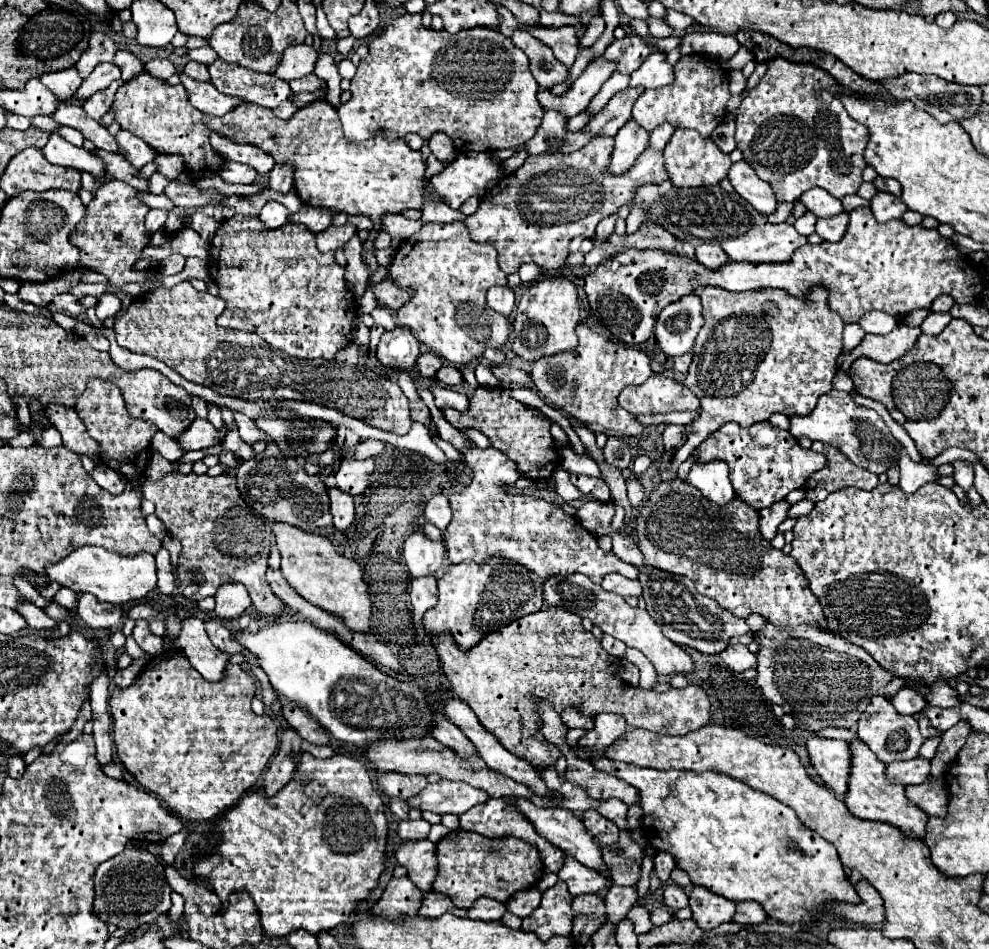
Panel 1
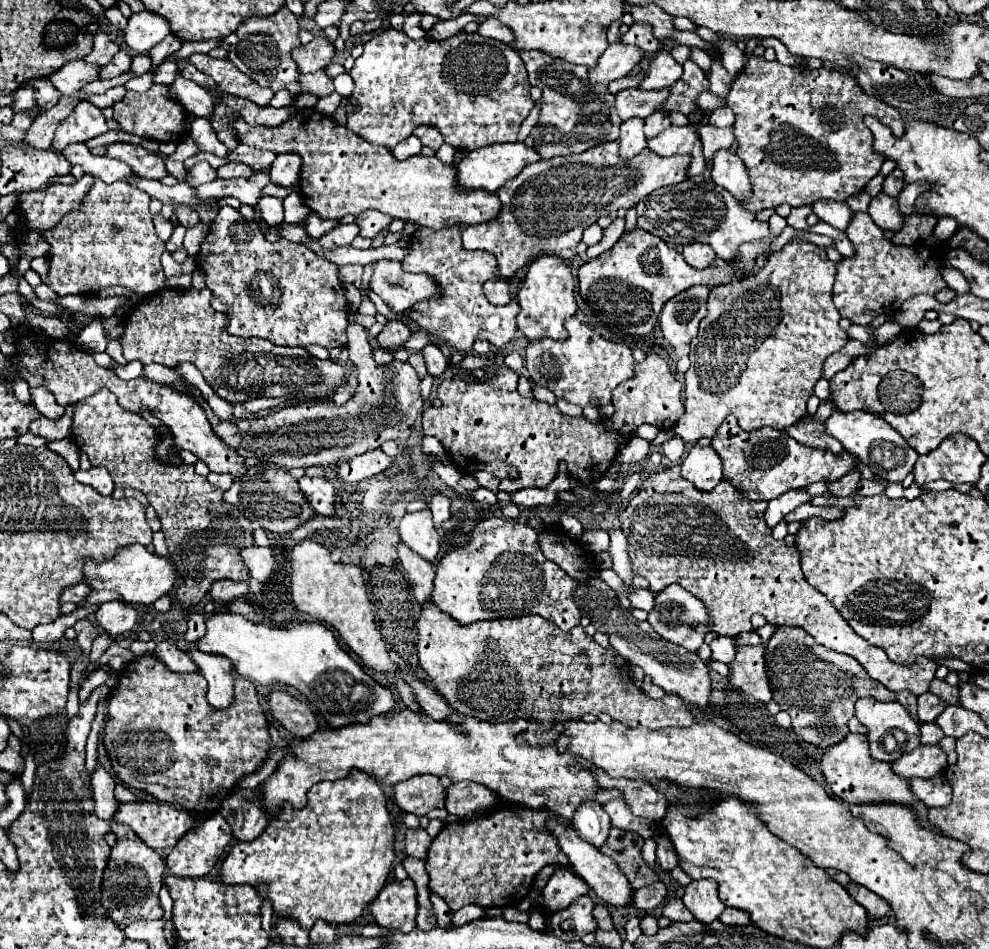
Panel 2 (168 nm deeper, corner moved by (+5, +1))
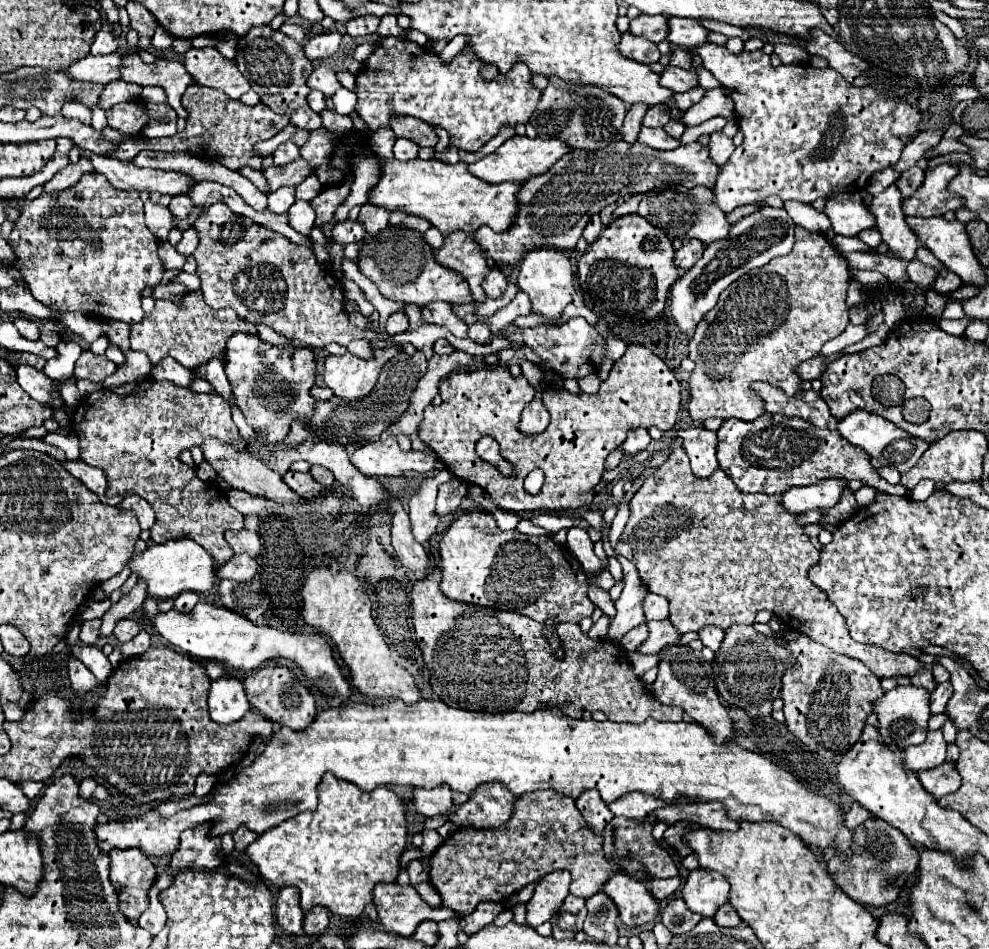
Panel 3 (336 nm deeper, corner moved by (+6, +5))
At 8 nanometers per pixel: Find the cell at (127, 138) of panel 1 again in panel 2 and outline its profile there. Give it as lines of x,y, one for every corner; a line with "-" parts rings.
80,101
74,111
58,125
52,147
60,151
70,143
86,143
106,131
108,127
102,111
90,101

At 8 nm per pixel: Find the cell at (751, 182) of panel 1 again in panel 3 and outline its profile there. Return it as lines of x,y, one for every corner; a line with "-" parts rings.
713,133
711,141
709,141
709,155
715,161
715,165
719,169
723,169
729,163
729,157
733,155
735,145
729,137
725,137
723,133

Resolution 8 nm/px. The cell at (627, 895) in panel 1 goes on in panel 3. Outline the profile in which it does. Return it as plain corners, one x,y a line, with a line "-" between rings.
669,877
669,879
651,879
649,881
649,893
655,899
667,899
673,895
679,887
679,877

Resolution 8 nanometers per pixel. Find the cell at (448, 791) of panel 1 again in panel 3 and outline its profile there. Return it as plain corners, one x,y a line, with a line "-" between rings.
483,783
479,785
465,803
457,805
455,811
449,813
449,821
459,825
475,825
475,827
499,827
511,817
511,809
515,803
515,795
507,793
499,783

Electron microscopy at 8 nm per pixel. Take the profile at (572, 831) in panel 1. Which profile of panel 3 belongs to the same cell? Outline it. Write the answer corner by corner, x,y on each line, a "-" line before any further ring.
615,873
601,889
613,899
625,925
645,925
657,915
657,901
651,897
647,883
625,873

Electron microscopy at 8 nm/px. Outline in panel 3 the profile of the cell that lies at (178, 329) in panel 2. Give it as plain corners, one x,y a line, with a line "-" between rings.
193,291
183,297
181,303
175,301
155,301
155,309
145,313
143,319
131,325
131,349
141,351
149,357
151,365
157,365
163,357
171,355
181,365
189,367
195,377
199,377
199,367
211,359
225,359
225,343
235,333
247,333
257,337
257,329
239,319
233,309
213,311
205,305
203,293

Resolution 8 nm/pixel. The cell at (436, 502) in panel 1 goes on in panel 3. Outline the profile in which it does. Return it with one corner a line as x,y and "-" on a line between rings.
455,479
453,483
443,483
437,495
437,515
447,515
457,511
465,493
467,493
467,485
461,479

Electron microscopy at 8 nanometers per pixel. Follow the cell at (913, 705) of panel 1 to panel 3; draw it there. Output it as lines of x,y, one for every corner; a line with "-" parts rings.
939,683
937,689
931,693
931,699
929,699
929,709
931,709
931,715
937,715
937,713
945,713
945,707
947,707
947,701
951,699
953,695
953,687
951,683

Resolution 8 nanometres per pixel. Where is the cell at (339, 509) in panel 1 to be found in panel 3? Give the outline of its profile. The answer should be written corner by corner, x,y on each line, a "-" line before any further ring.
289,471
283,475
283,481
305,501
315,501
321,495
321,485
311,477
311,473
297,473

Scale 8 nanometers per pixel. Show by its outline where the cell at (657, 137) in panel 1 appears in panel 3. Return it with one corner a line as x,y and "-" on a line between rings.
655,105
655,107
649,107
649,111
645,113
643,125
645,127
665,127
669,119
671,119
671,109
665,105

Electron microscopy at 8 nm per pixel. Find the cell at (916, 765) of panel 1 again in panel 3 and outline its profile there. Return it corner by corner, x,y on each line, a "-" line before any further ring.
929,731
925,743
905,749
905,767
911,771
933,769
945,761
945,739
941,731

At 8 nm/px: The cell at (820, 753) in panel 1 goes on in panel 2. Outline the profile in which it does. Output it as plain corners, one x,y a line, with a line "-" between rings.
850,733
842,743
830,747
826,753
824,753
824,759
822,759
822,773
828,781
828,787
832,789
832,793
846,801
846,803
856,803
856,805
866,805
866,803
886,803
886,801
892,801
892,803
900,803
900,805
906,805
910,807
914,813
916,813
916,819
918,823
924,827
924,829
930,829
930,831
936,831
936,833
942,833
940,829
936,829
934,825
930,825
928,821
928,807
916,799
916,795
910,791
910,785
906,779
898,777
894,771
892,771
892,765
890,763
882,763
882,761
876,761
874,757
870,757
870,749
868,749
868,739
866,735
856,735
856,733

